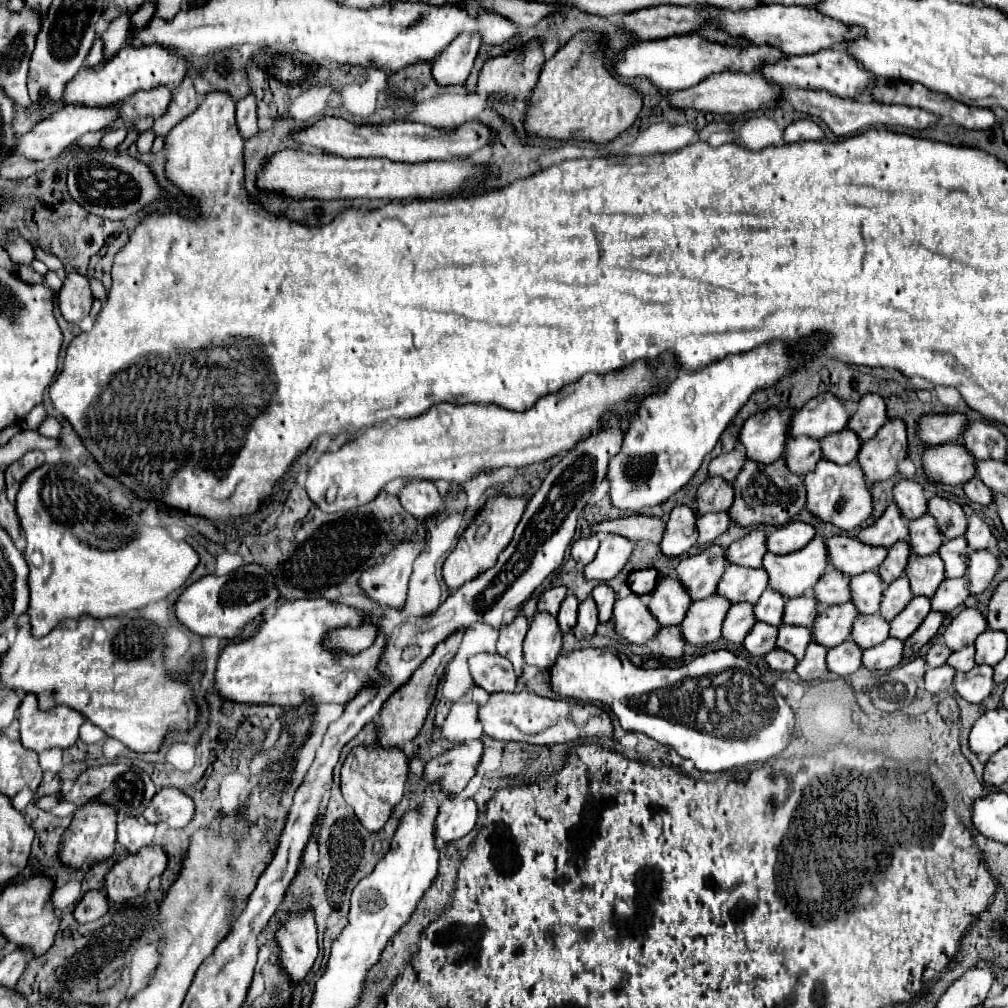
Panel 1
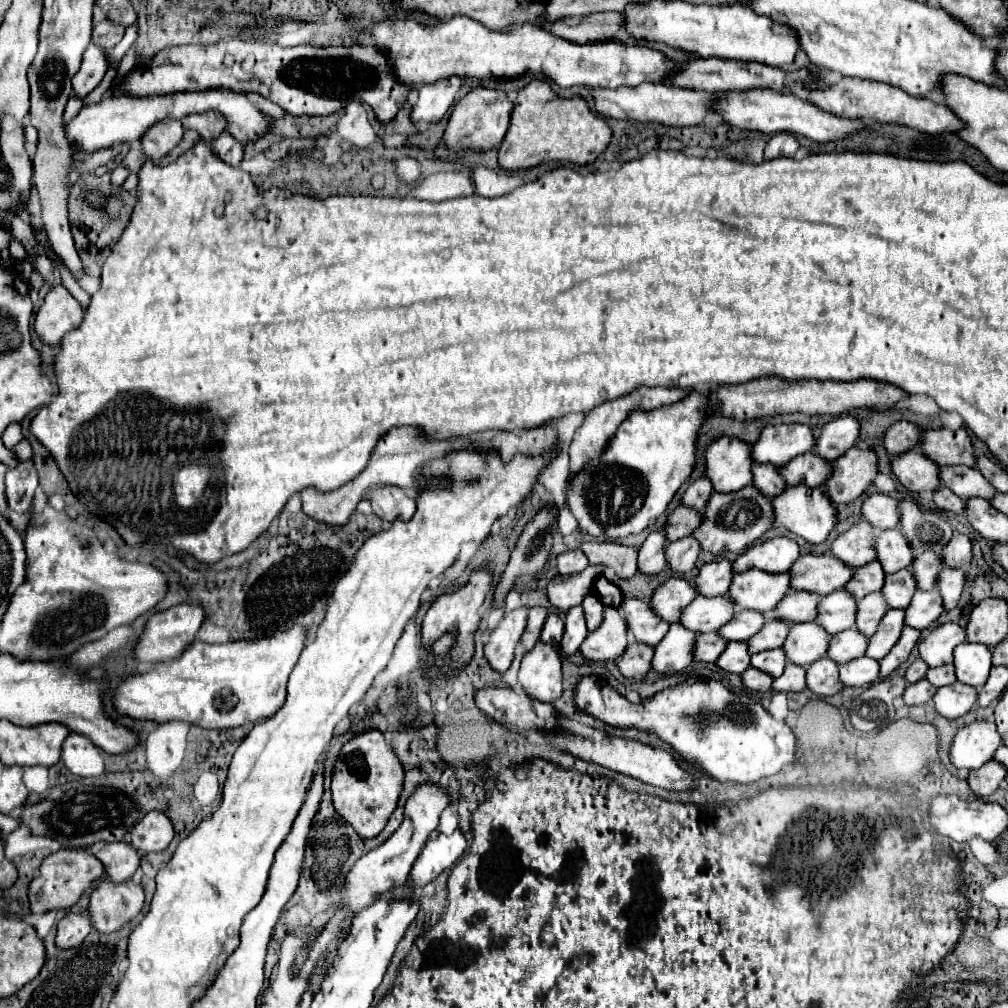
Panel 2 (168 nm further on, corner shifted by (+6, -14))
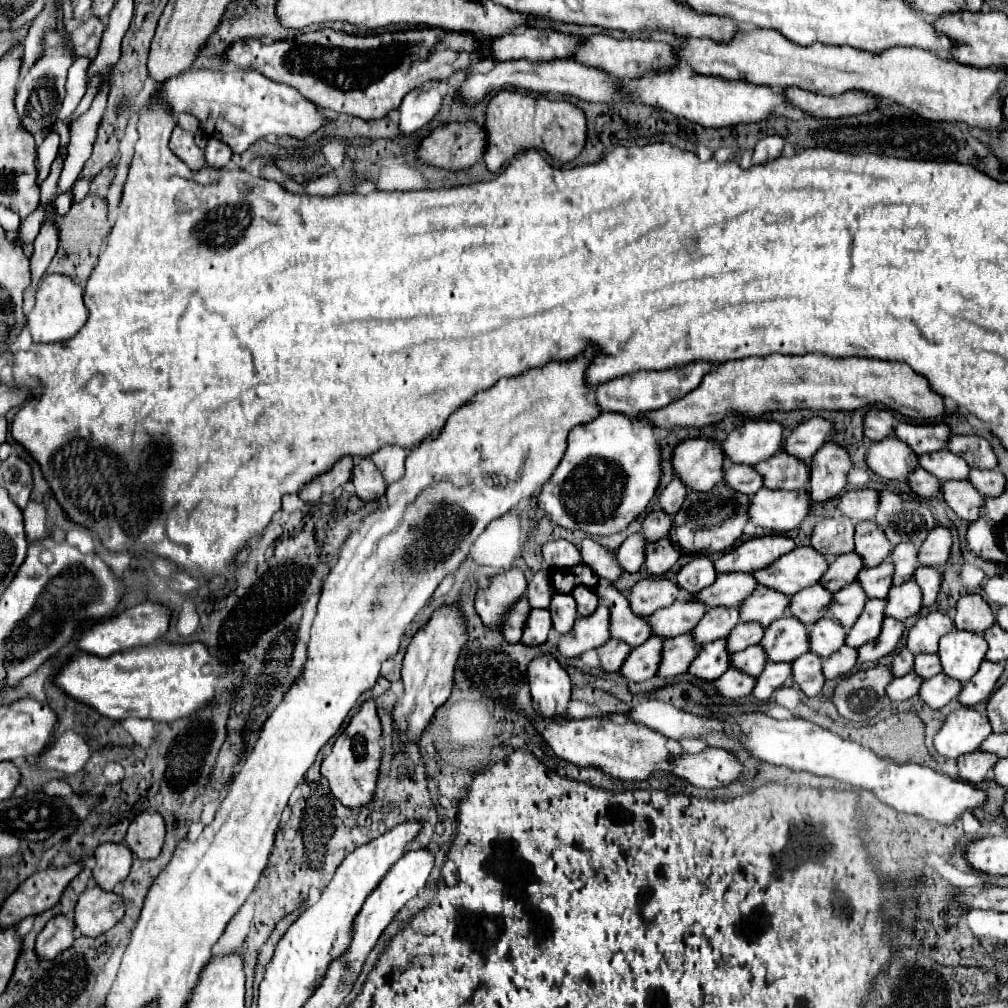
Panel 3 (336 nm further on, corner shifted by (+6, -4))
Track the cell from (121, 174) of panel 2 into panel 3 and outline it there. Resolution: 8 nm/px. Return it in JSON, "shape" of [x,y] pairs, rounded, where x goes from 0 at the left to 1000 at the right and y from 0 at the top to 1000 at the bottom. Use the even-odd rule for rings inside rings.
{"shape":[[[91,177],[80,178],[73,182],[72,184],[72,200],[73,201],[79,200],[88,192],[89,179],[91,179]]]}

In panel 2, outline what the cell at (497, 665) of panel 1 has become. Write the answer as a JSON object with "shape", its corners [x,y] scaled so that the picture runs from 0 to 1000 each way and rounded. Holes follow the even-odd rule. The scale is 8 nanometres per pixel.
{"shape":[[[482,681],[470,687],[472,700],[496,718],[524,724],[552,724],[552,704],[548,698],[526,692],[518,683]]]}

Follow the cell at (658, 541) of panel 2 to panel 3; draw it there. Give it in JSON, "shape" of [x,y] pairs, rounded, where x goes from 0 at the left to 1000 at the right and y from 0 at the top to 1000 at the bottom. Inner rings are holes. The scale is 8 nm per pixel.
{"shape":[[[635,530],[623,532],[617,542],[613,542],[611,556],[617,565],[633,567],[633,563],[639,560],[639,534]]]}

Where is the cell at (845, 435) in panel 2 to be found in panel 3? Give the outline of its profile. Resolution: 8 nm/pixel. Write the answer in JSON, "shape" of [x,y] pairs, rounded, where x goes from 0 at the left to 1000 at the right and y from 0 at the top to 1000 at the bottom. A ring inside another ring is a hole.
{"shape":[[[804,415],[802,419],[796,419],[792,425],[780,429],[776,446],[784,452],[790,452],[792,456],[802,458],[808,448],[821,438],[821,429],[825,427],[825,419],[817,415]]]}

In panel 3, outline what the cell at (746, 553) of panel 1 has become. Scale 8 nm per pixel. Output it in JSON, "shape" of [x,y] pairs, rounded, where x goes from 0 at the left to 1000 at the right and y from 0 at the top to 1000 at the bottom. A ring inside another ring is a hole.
{"shape":[[[690,552],[687,554],[681,562],[677,562],[671,569],[671,579],[673,583],[681,587],[694,587],[702,579],[710,575],[710,565],[706,565],[706,556],[700,552]]]}

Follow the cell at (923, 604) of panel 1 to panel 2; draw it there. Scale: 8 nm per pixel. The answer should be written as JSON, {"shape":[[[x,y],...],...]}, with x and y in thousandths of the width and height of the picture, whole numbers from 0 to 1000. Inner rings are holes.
{"shape":[[[881,605],[869,629],[863,633],[861,651],[875,655],[885,645],[885,641],[893,635],[895,623],[897,623],[897,605]]]}

